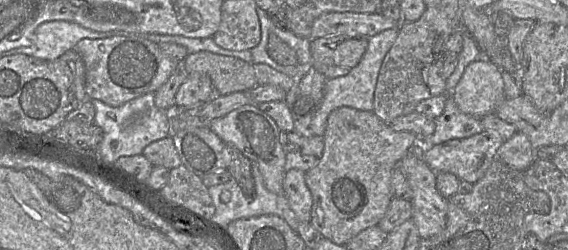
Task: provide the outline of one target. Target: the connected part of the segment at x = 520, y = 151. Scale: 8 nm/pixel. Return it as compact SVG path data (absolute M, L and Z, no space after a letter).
M517 131L499 147L496 159L516 170L525 171L535 160L535 151L528 137Z

